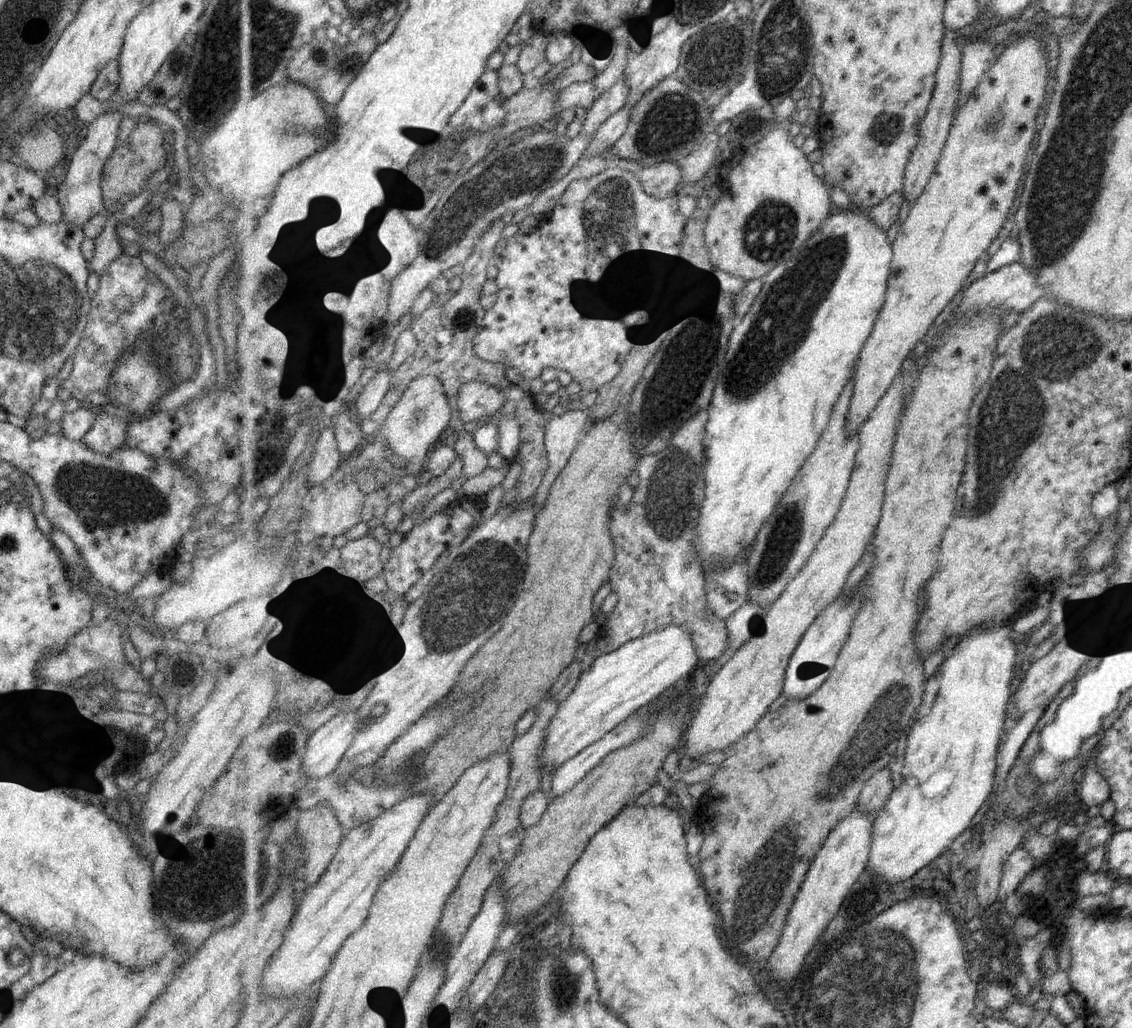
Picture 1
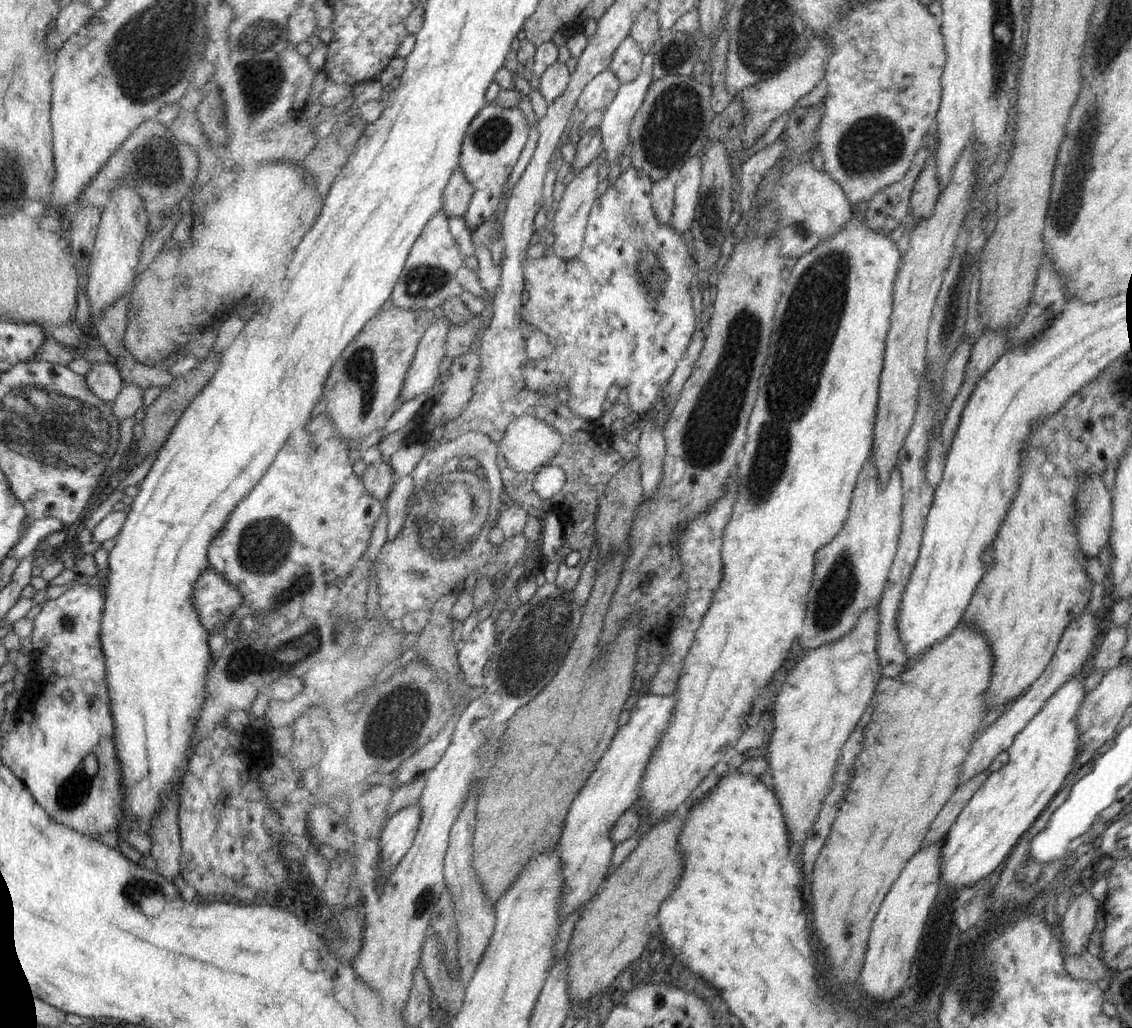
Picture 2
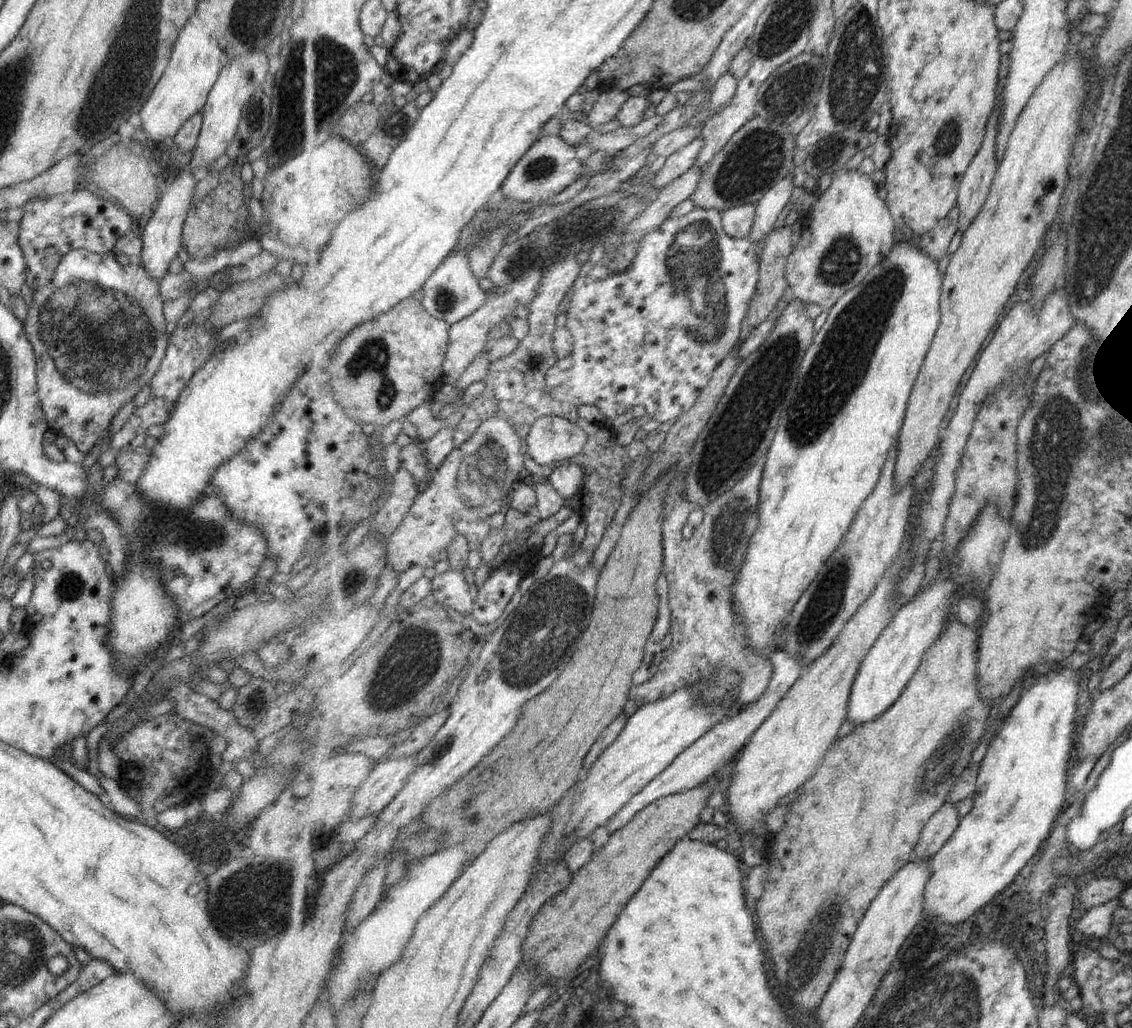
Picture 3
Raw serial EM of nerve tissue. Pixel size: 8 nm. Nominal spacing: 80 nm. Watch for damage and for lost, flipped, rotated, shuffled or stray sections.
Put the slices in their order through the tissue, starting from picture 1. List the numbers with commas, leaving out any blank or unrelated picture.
1, 3, 2

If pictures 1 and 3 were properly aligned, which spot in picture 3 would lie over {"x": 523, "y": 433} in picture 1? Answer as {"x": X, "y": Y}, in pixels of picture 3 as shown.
{"x": 598, "y": 469}

